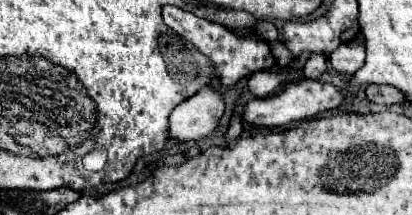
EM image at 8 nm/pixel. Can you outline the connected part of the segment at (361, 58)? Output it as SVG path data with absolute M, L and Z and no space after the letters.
M354 39L350 43L340 45L332 55L330 55L330 63L336 71L340 73L356 73L358 67L362 67L362 63L366 61L366 49L364 49L364 41Z

